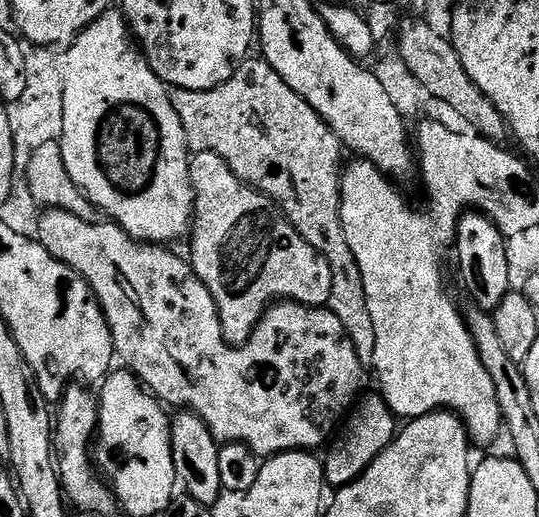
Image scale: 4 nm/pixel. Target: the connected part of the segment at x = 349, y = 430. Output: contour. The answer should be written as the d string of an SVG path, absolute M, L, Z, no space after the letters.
M373 393L367 398L366 395L359 397L358 401L354 403L340 433L329 443L328 449L325 451L325 453L327 452L324 454L327 487L341 488L350 482L355 482L372 462L392 444L394 435L400 429L399 419L392 412L392 408L388 408L381 393Z

